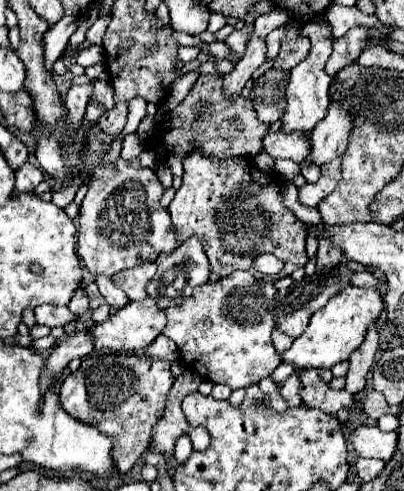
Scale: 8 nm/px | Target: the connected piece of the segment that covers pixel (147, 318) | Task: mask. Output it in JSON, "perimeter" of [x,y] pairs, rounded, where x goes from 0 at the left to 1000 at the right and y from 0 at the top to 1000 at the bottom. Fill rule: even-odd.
{"perimeter":[[[364,605],[359,613],[324,613],[314,625],[295,629],[285,642],[275,642],[260,658],[235,662],[225,670],[225,695],[240,715],[275,715],[275,719],[344,719],[354,715],[403,670],[413,658],[403,633],[389,625],[389,613]]]}

